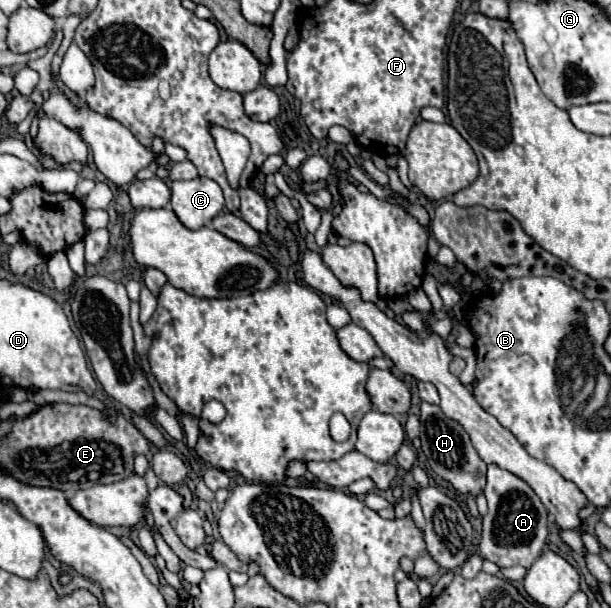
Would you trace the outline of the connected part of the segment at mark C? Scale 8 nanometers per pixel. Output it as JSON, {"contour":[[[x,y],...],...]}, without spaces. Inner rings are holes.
{"contour":[[[211,178],[171,182],[173,212],[189,230],[207,226],[223,210],[223,204],[223,192]]]}

